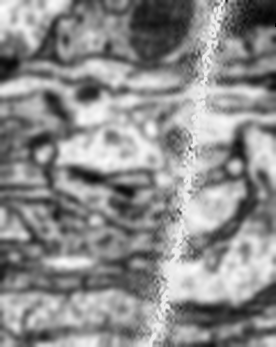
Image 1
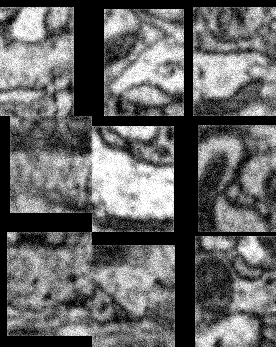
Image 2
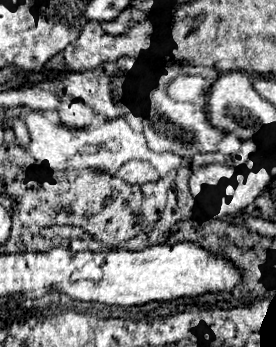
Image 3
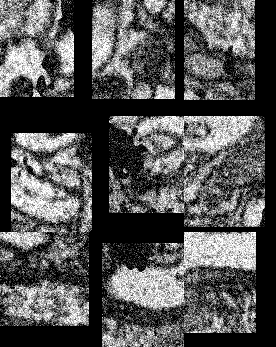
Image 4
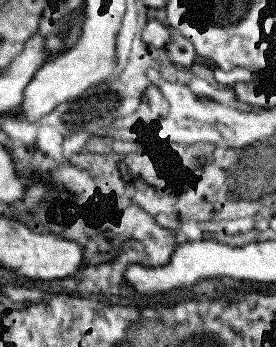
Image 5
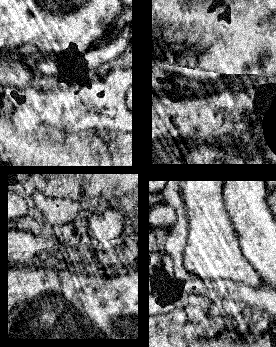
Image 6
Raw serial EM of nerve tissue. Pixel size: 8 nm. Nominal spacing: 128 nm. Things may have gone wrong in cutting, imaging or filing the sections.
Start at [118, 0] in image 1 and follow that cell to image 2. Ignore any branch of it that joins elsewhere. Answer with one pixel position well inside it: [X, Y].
[252, 273]

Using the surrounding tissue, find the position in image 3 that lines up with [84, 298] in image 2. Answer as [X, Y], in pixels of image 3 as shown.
[194, 67]

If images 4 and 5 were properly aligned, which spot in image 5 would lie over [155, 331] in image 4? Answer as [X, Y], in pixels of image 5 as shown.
[139, 323]

